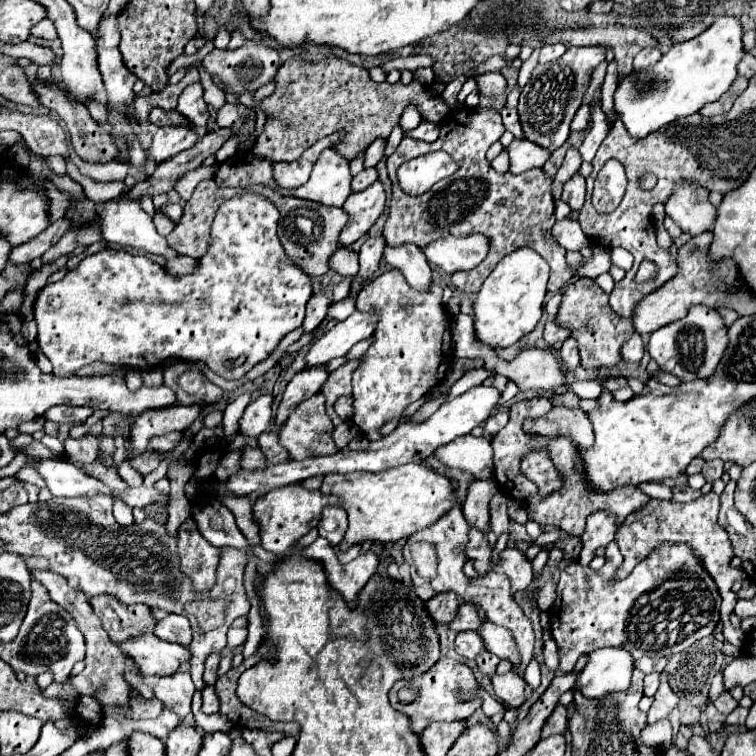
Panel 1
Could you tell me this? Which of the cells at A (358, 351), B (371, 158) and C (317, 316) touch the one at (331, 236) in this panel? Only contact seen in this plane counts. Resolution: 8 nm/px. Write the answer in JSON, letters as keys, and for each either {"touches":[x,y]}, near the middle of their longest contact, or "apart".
{"A":"apart","B":"apart","C":"apart"}

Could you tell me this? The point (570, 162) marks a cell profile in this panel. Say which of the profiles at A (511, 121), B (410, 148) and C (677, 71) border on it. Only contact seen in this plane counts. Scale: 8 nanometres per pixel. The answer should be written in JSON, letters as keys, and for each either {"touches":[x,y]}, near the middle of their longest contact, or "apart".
{"A":"apart","B":{"touches":[551,190]},"C":"apart"}

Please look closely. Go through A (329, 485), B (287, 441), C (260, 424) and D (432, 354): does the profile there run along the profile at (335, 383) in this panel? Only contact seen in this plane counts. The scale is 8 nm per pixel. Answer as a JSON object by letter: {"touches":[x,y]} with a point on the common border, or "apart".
{"A":"apart","B":{"touches":[326,411]},"C":"apart","D":{"touches":[350,381]}}

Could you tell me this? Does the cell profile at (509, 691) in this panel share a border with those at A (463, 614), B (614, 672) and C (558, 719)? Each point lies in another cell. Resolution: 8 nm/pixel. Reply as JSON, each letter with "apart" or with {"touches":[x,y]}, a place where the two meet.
{"A":"apart","B":"apart","C":"apart"}

